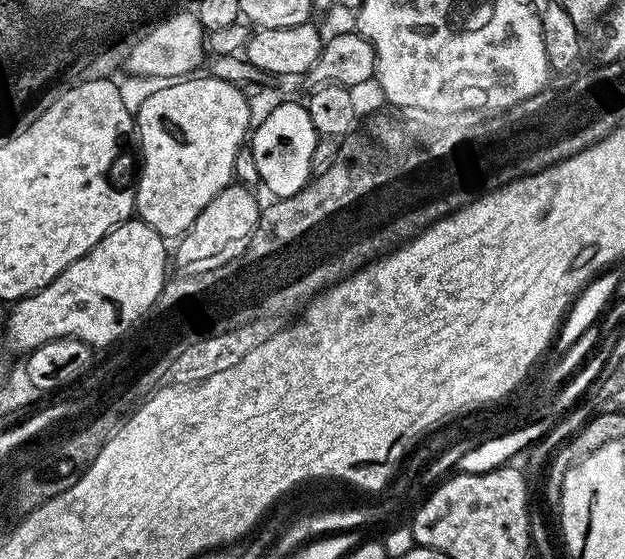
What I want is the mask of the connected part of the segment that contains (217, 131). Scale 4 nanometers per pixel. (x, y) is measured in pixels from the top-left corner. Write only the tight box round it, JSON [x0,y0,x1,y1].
[135,76,251,240]

